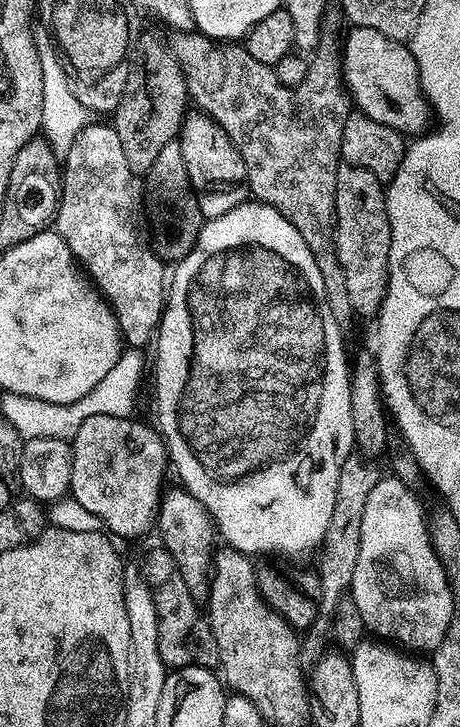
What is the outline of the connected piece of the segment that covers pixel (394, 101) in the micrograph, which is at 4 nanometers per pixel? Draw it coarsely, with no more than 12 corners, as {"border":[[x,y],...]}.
{"border":[[353,27],[342,77],[363,116],[423,133],[411,47]]}

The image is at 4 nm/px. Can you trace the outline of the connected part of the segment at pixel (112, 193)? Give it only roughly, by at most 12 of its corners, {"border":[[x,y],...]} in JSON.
{"border":[[111,123],[62,160],[54,230],[128,348],[157,335],[165,261]]}

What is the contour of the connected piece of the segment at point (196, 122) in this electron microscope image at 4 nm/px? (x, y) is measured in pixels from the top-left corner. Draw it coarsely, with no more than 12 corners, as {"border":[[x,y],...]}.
{"border":[[211,116],[178,138],[205,220],[249,199],[246,162]]}

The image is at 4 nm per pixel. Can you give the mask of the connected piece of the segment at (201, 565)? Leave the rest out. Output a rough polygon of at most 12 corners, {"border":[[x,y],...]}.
{"border":[[163,489],[154,528],[190,594],[208,595],[212,513]]}

